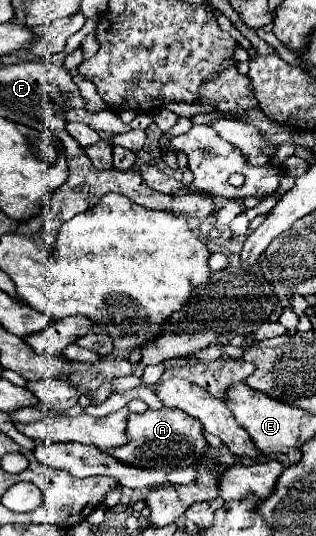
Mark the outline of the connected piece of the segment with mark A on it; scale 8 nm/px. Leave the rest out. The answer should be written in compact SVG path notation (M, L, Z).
M162 408L162 410L148 410L144 414L130 414L128 416L128 444L120 448L112 448L108 454L114 458L144 468L186 468L192 466L204 452L210 448L208 440L204 438L202 424L180 412L178 408Z

